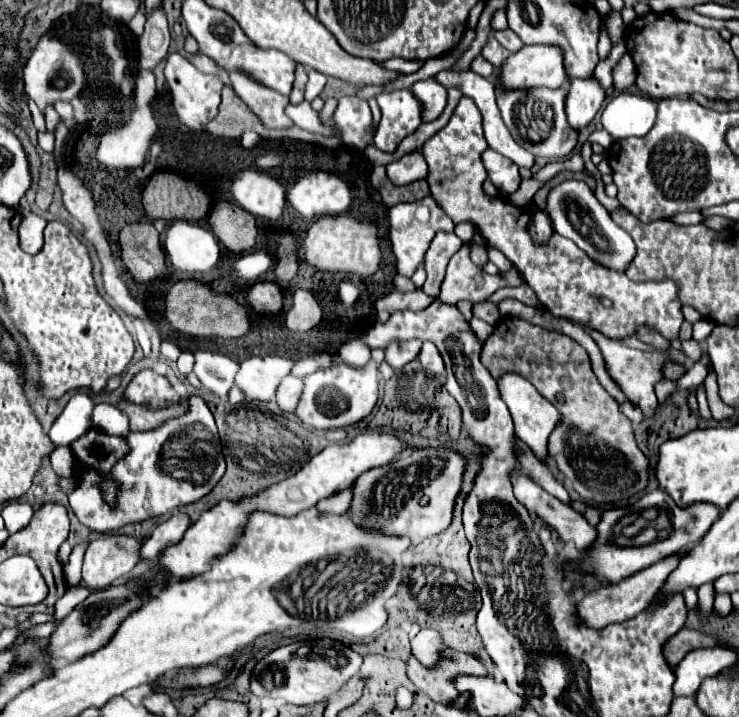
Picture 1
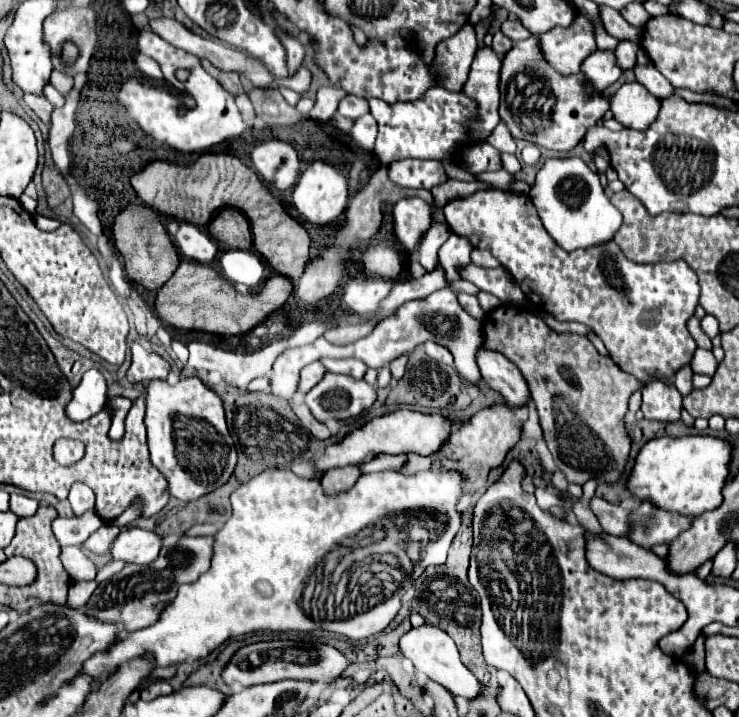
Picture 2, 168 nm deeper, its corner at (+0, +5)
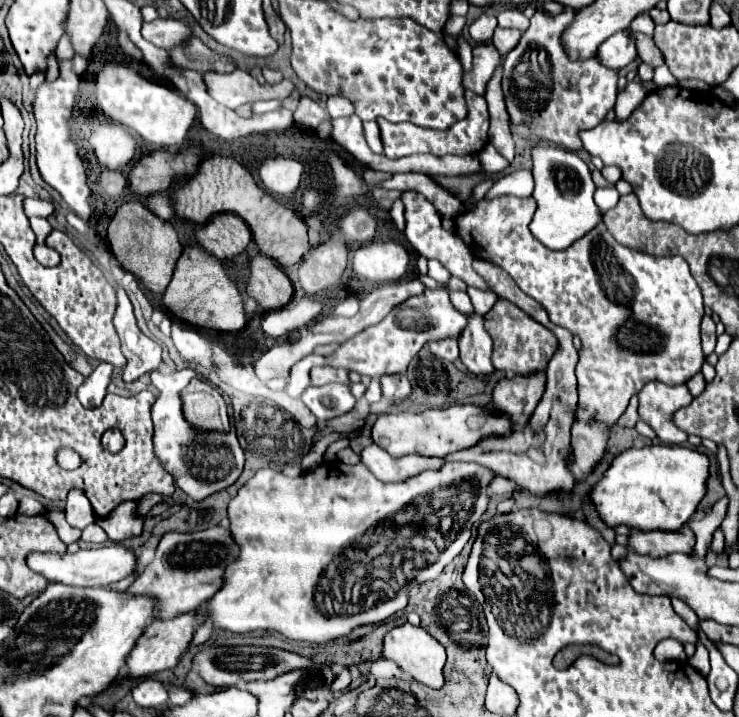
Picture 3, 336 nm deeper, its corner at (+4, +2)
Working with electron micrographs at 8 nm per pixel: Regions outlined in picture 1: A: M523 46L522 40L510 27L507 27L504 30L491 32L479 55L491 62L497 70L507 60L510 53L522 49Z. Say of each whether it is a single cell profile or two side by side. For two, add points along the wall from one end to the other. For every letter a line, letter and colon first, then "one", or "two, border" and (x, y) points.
A: two, border (492, 32), (493, 37), (510, 52)

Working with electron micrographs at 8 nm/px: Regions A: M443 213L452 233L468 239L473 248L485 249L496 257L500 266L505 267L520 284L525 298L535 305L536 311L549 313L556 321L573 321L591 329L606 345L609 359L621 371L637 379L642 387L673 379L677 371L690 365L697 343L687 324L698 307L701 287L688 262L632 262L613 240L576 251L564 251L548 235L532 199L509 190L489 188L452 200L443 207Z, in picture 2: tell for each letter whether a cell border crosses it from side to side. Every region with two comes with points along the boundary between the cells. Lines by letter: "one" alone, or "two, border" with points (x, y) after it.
A: one

